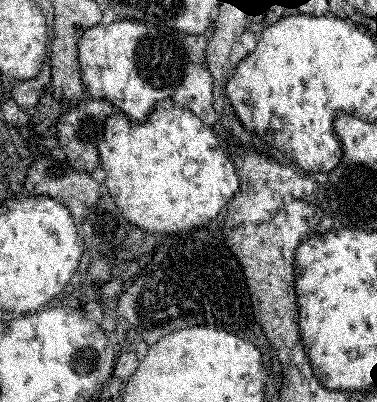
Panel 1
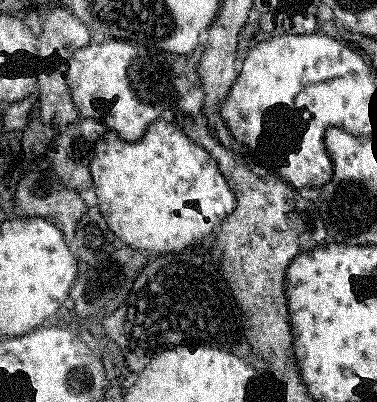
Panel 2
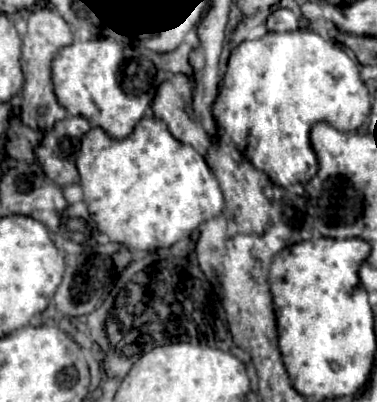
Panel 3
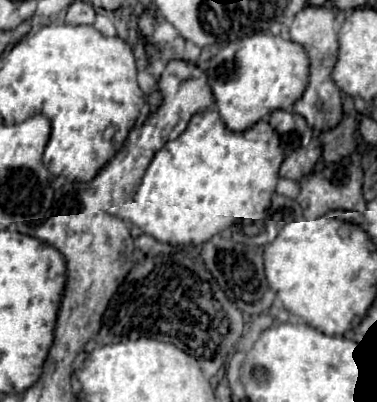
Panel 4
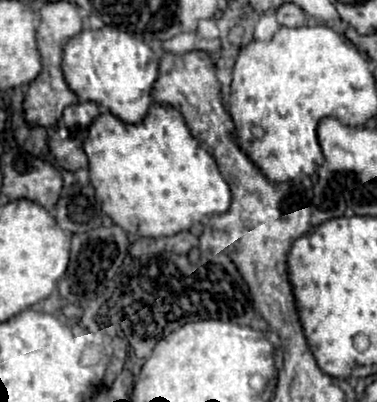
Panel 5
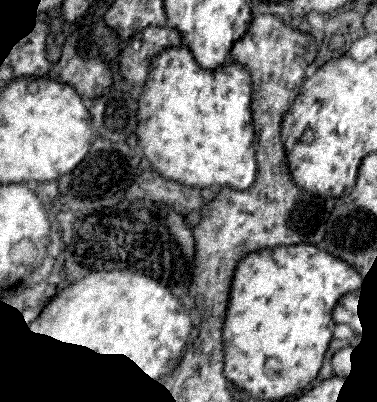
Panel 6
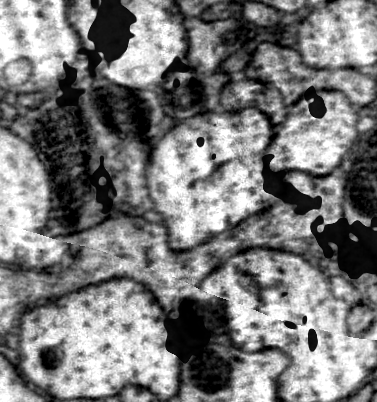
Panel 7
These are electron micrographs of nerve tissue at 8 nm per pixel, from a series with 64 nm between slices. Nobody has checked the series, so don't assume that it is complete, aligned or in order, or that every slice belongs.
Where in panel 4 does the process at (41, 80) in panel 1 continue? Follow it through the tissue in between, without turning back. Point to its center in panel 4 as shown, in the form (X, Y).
(368, 129)

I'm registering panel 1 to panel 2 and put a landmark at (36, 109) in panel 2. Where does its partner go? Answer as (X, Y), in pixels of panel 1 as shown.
(45, 88)

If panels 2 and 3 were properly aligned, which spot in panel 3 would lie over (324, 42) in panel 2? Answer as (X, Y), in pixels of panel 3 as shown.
(309, 38)

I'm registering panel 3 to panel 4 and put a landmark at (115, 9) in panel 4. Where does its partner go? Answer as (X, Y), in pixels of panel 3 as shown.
(245, 16)

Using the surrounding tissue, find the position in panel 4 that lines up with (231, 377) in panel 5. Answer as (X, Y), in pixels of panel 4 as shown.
(124, 394)

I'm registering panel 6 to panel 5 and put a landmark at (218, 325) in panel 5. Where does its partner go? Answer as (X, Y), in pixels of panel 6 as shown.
(155, 286)

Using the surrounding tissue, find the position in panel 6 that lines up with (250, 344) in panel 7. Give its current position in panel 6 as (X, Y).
(347, 182)

